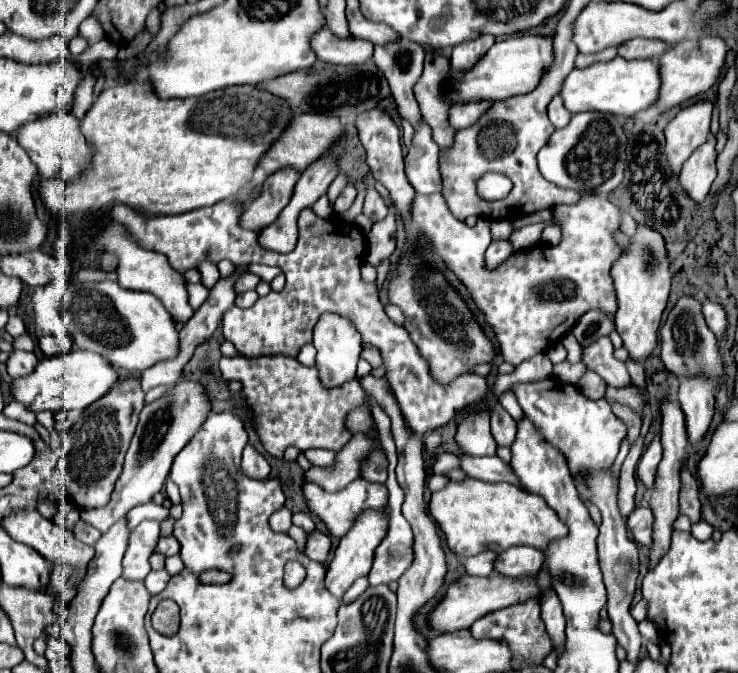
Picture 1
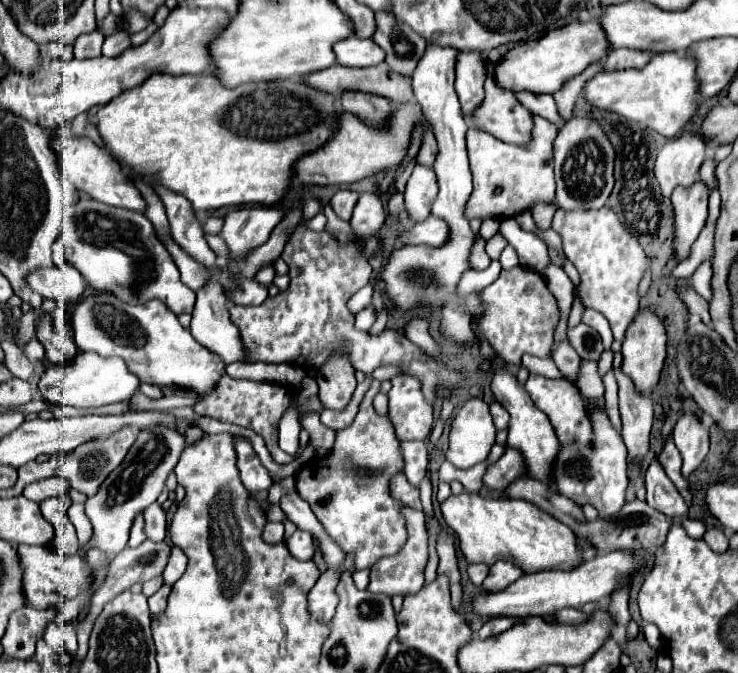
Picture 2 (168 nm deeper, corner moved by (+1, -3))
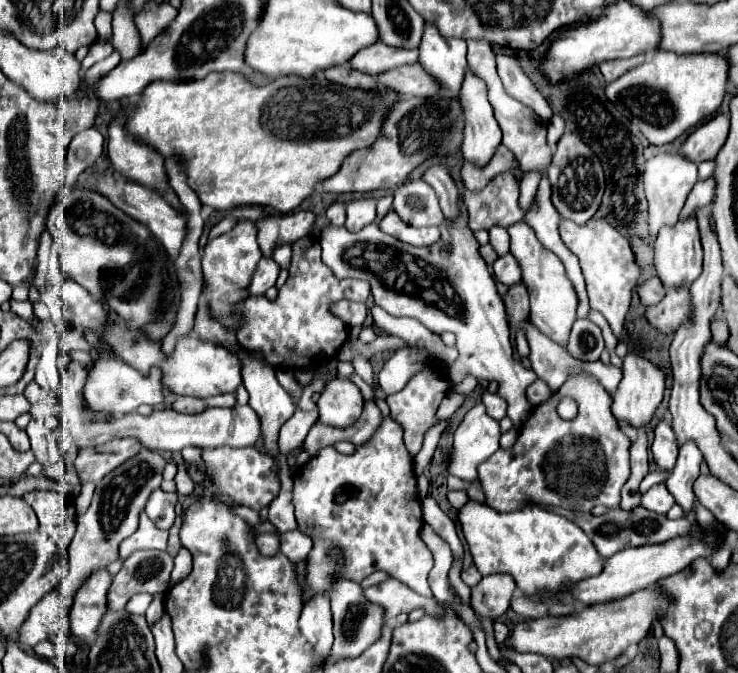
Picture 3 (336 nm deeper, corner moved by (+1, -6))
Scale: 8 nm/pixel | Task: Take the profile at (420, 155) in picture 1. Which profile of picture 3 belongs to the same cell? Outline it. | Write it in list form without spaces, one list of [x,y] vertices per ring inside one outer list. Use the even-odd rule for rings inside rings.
[[[423,179],[409,181],[395,191],[395,213],[411,227],[439,227],[443,213],[439,211],[439,199]]]

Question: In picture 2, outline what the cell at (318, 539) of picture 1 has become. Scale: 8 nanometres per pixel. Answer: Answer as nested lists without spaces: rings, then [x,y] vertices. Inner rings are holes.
[[[295,530],[295,534],[289,540],[285,540],[285,544],[297,560],[311,560],[317,550],[313,536],[305,530]]]

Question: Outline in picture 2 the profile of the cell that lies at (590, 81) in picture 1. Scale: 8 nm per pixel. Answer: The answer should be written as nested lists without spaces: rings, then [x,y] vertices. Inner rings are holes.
[[[663,52],[655,54],[653,60],[641,70],[603,70],[587,80],[585,100],[595,108],[615,112],[627,120],[653,128],[665,138],[675,138],[697,110],[699,92],[695,82],[695,64],[689,56]]]

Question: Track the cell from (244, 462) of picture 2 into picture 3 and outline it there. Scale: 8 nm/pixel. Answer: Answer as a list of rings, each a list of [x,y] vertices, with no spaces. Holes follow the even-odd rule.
[[[219,447],[219,449],[203,451],[201,457],[205,463],[209,483],[215,487],[215,491],[229,497],[233,503],[261,511],[269,507],[269,503],[279,495],[279,487],[281,487],[279,467],[277,467],[277,461],[269,453],[261,453],[255,447],[249,447],[249,449]]]

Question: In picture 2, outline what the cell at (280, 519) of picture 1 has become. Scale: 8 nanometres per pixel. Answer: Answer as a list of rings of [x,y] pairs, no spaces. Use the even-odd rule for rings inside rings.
[[[267,522],[263,530],[263,538],[271,544],[277,544],[283,540],[283,522]]]

